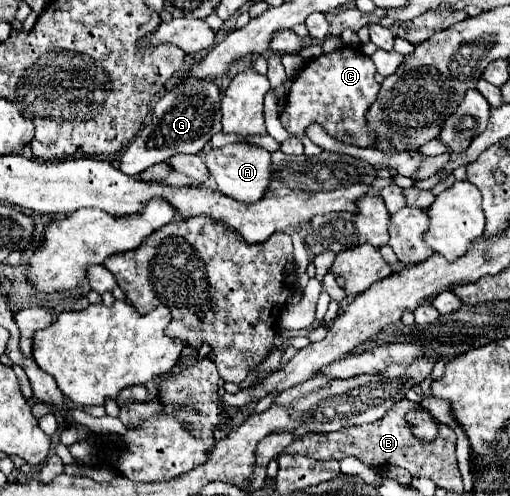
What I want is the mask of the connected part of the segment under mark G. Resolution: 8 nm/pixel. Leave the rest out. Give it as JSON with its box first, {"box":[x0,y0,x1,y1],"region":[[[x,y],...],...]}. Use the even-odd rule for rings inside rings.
{"box":[119,82,221,176],"region":[[[189,82],[181,90],[167,88],[165,96],[155,104],[151,116],[141,126],[133,142],[121,152],[119,170],[127,176],[137,176],[145,168],[169,160],[173,154],[197,154],[209,142],[213,132],[221,130],[221,92],[215,82]]]}

